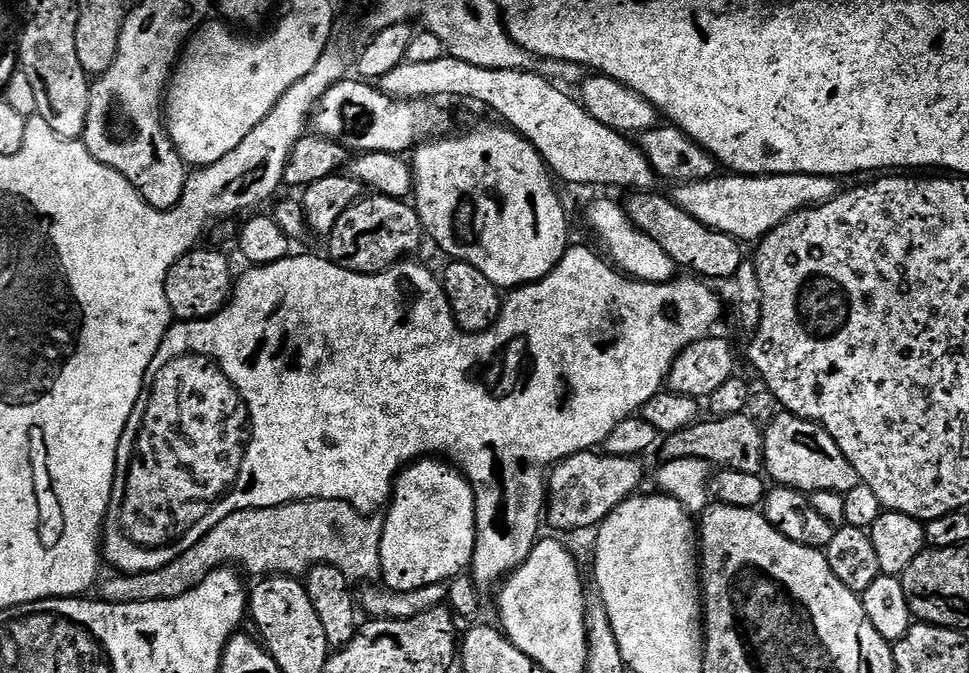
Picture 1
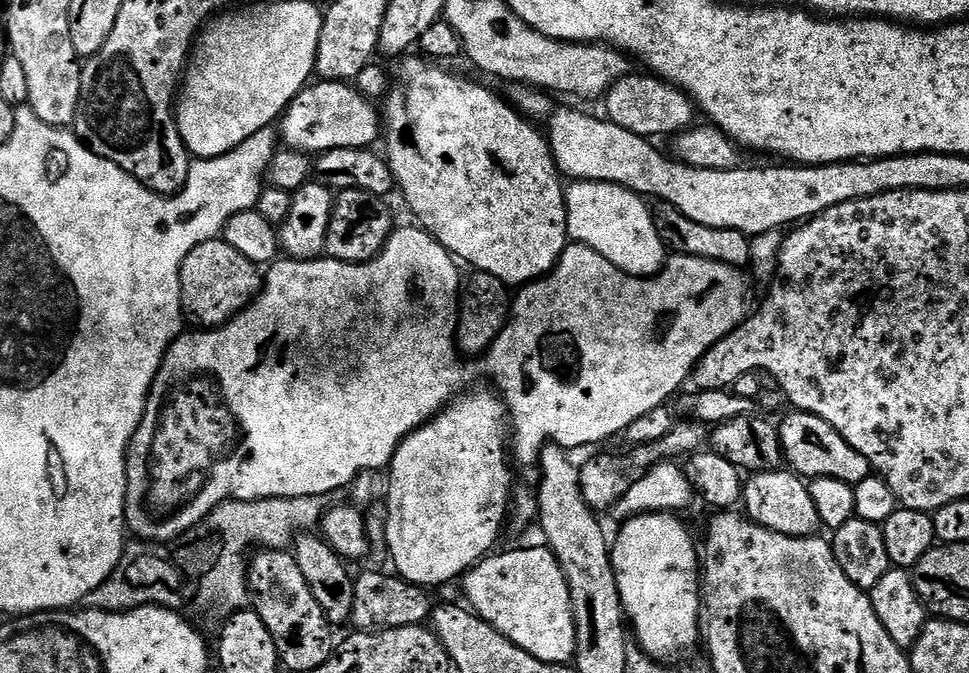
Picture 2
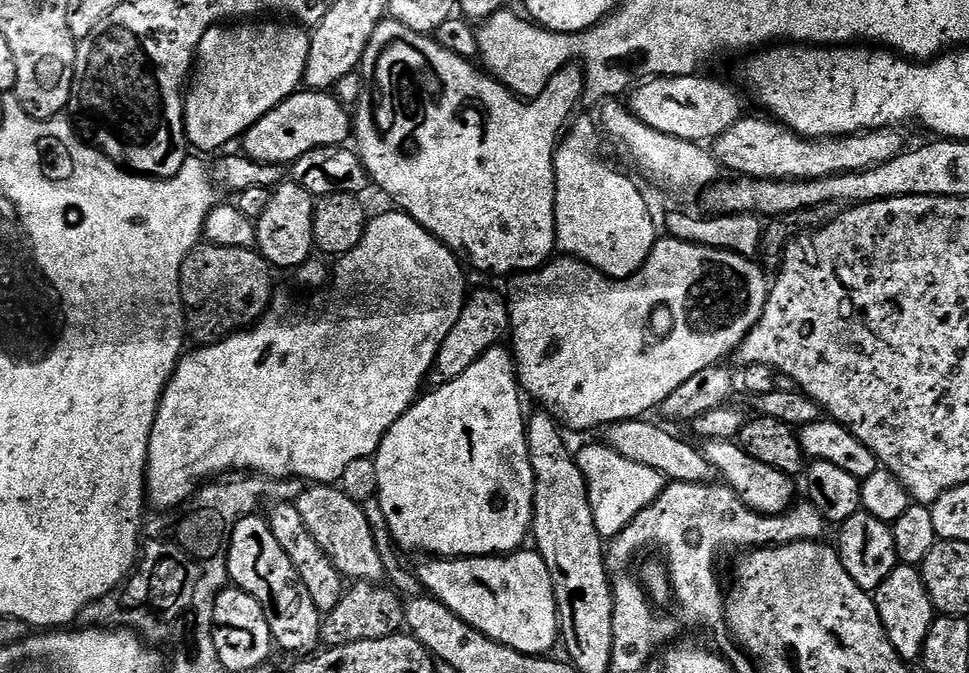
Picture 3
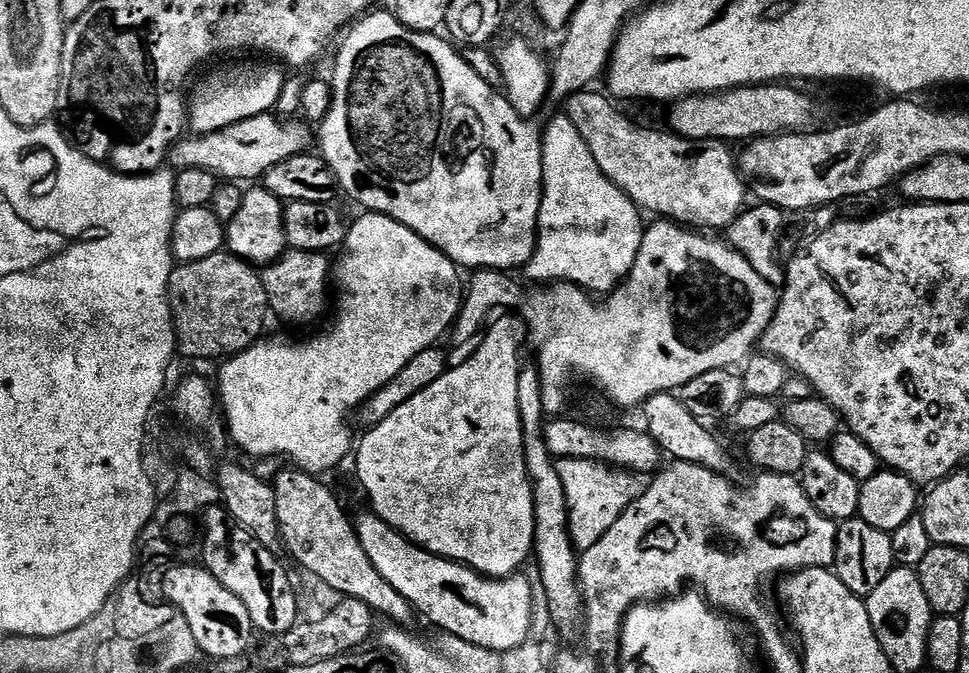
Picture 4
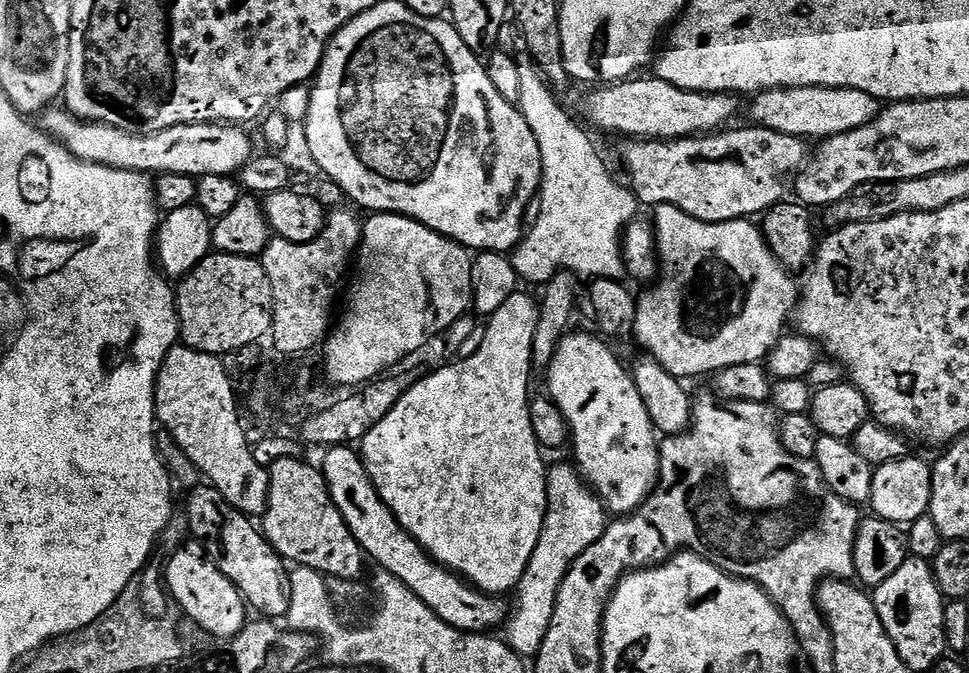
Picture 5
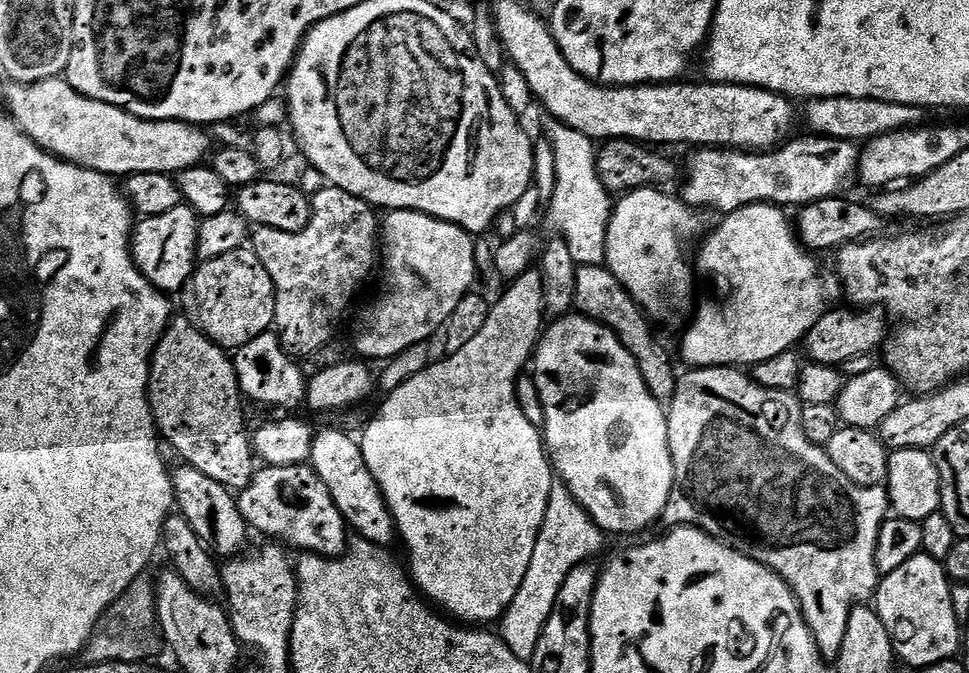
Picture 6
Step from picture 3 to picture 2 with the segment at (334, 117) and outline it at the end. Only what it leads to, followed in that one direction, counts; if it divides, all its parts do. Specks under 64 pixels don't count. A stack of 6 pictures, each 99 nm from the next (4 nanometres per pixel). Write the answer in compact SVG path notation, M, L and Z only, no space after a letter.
M323 80L309 83L284 109L278 124L278 136L284 148L292 148L305 154L323 154L336 148L371 149L375 140L382 136L382 116L373 101L357 91L351 83L339 80Z

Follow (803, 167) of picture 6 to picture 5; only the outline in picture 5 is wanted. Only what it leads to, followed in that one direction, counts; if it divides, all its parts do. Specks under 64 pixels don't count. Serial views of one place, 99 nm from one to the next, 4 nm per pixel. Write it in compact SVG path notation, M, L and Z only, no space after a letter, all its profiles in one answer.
M747 126L729 127L711 134L685 136L680 140L645 140L630 138L622 143L622 160L630 174L630 186L641 205L678 206L686 214L707 224L747 220L759 217L785 199L784 183L795 177L810 156L810 148L798 136L778 134L769 128Z

